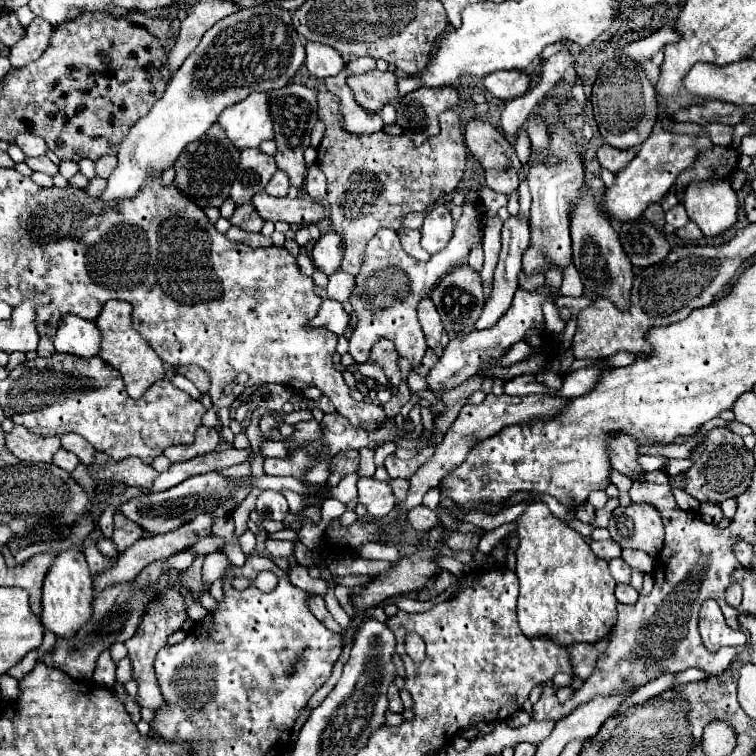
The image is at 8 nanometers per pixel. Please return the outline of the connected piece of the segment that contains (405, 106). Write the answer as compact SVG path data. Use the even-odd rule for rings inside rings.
M440 87L440 89L416 89L408 95L404 95L398 101L396 107L396 125L402 127L402 133L414 141L414 145L420 145L426 137L434 137L440 133L438 127L438 115L458 103L458 91L454 87Z

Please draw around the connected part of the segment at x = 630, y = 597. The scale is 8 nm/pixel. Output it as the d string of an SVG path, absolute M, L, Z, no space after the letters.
M616 585L616 599L620 601L620 603L628 603L628 605L632 605L632 603L636 603L638 601L638 591L632 587L632 585Z

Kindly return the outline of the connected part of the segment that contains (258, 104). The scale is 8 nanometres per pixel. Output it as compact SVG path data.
M252 93L244 101L230 105L220 113L216 123L226 131L236 149L258 147L262 141L274 137L266 93Z

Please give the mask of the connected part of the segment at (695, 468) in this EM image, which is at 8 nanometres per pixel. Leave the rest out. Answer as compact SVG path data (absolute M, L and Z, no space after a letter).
M730 427L710 429L706 439L690 453L690 461L692 467L684 473L684 491L700 503L722 503L726 499L736 499L750 485L754 457L746 449L742 435L734 433Z

